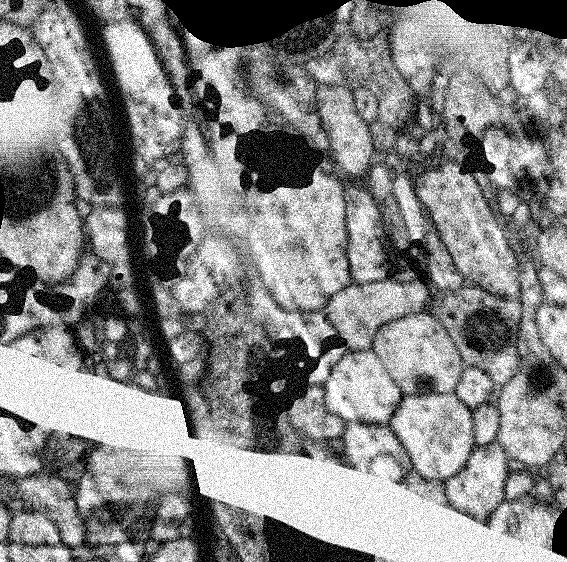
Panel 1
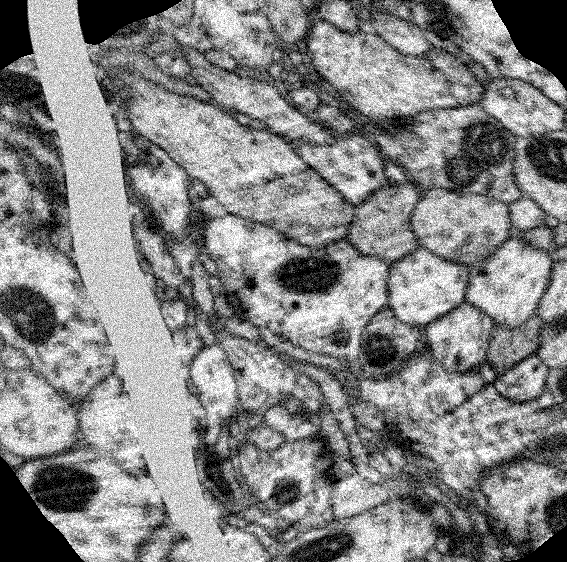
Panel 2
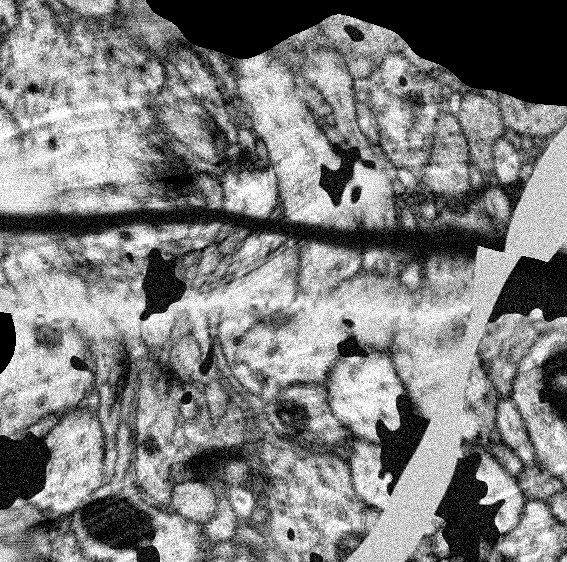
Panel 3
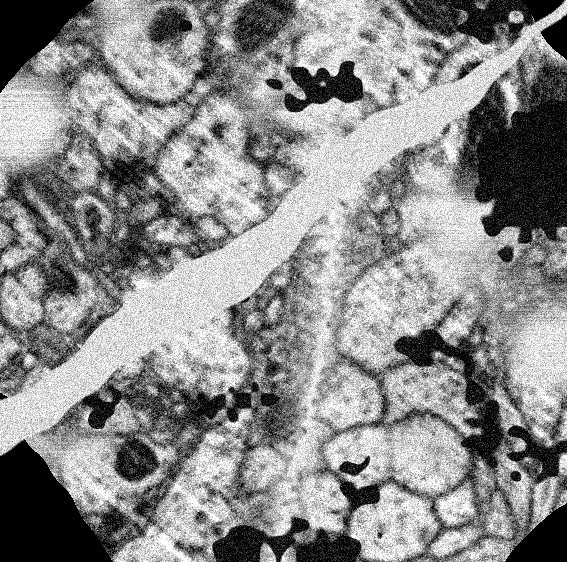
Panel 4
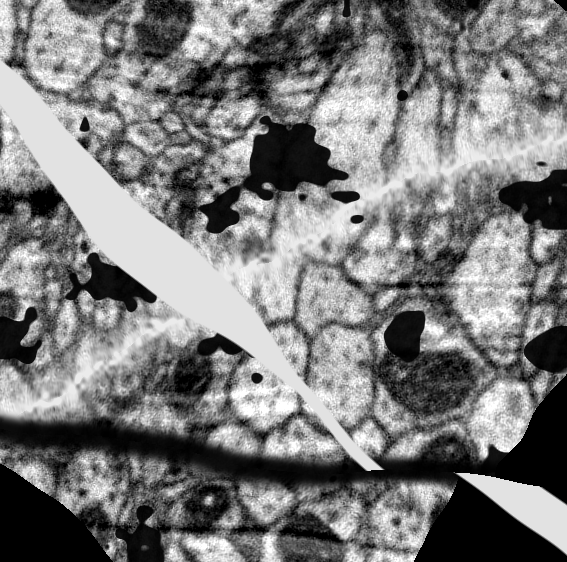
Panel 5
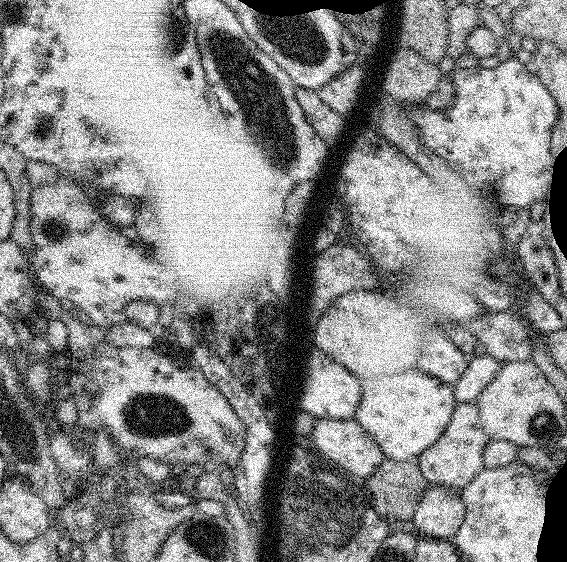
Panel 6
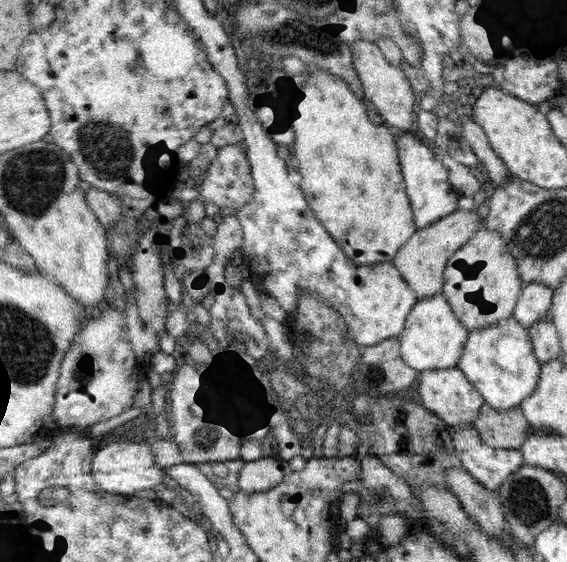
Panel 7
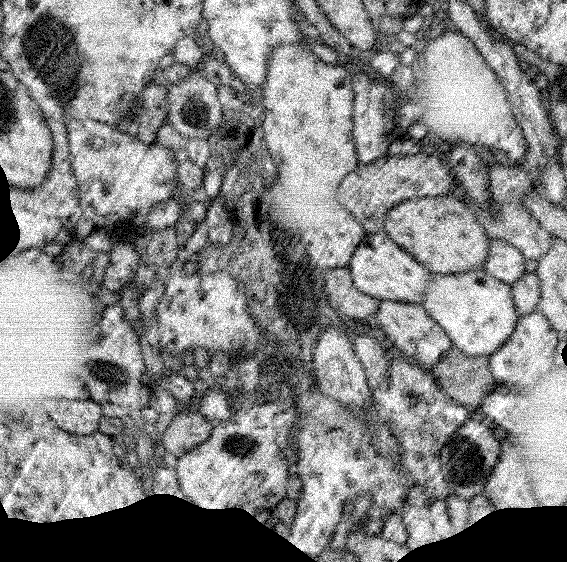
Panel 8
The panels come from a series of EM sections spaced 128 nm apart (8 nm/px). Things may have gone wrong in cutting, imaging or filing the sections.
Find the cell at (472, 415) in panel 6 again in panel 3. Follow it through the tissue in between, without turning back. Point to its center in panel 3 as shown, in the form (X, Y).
(536, 548)

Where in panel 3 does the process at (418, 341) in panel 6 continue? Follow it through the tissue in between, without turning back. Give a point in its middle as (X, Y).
(433, 358)

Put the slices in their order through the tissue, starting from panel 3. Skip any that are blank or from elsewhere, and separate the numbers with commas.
3, 2, 5, 7, 1, 8, 4, 6

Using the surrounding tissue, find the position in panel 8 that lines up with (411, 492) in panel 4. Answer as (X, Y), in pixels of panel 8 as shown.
(460, 270)

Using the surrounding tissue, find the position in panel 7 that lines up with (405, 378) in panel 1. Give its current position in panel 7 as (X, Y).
(471, 311)

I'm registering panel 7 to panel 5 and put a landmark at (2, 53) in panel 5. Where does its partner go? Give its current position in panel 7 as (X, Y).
(54, 326)

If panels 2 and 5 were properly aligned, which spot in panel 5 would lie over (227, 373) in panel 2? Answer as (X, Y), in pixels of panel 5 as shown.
(136, 178)

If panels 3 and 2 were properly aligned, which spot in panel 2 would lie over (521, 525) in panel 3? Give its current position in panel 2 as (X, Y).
(557, 282)

